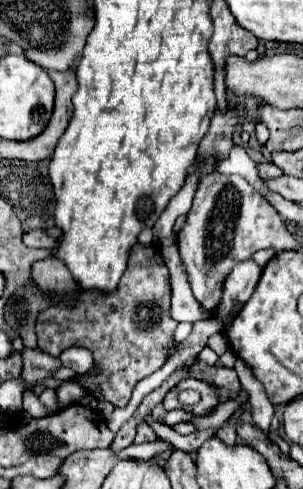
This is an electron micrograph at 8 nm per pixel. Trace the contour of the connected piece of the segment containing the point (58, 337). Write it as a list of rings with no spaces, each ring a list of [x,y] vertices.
[[[137,242],[129,252],[125,276],[121,276],[119,286],[113,294],[89,290],[79,298],[77,308],[61,310],[61,306],[57,304],[57,306],[49,306],[47,310],[43,310],[37,316],[35,332],[39,338],[39,350],[49,352],[51,356],[59,356],[65,348],[71,348],[71,346],[83,346],[83,348],[91,350],[95,364],[99,366],[99,372],[78,376],[79,384],[87,392],[99,390],[105,400],[109,400],[113,406],[123,408],[131,398],[133,386],[139,380],[143,380],[145,376],[159,370],[165,364],[165,360],[171,356],[171,352],[165,350],[165,344],[171,340],[171,336],[177,328],[177,322],[169,318],[171,288],[167,284],[167,278],[169,278],[169,270],[161,258],[161,252],[155,246],[143,246]]]

